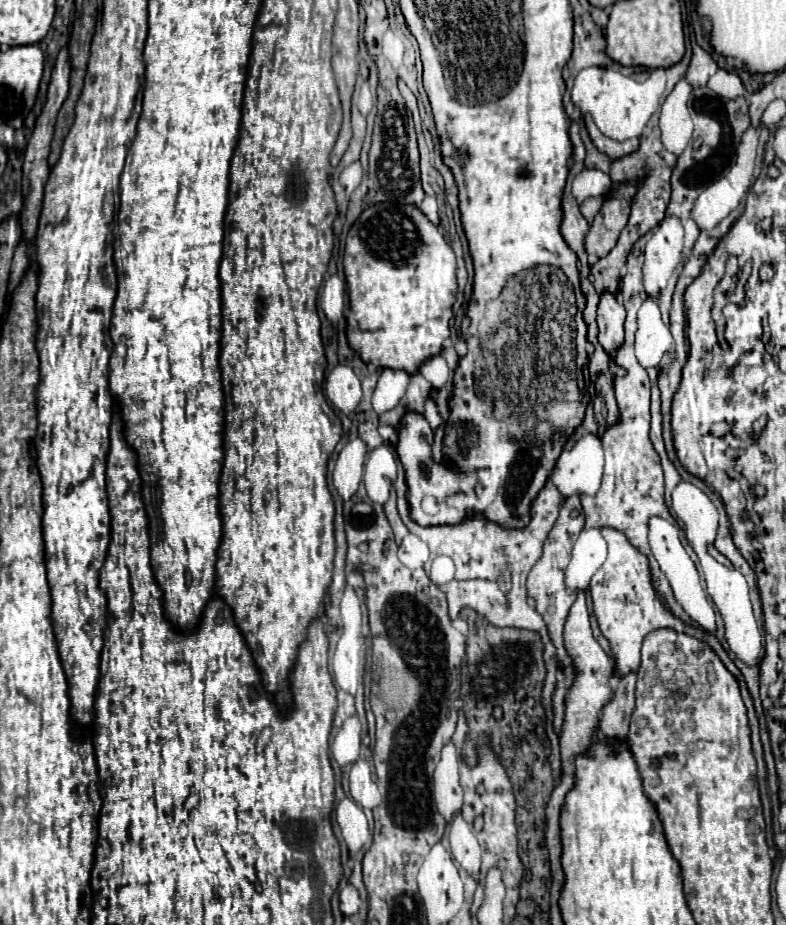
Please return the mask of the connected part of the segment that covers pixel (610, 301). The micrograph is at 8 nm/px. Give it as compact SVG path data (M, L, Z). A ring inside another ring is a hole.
M602 292L598 304L598 340L608 354L612 354L612 350L616 350L620 342L624 342L624 318L626 310L618 302L616 294Z

